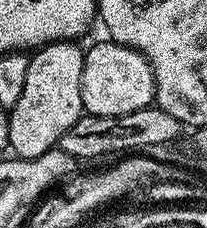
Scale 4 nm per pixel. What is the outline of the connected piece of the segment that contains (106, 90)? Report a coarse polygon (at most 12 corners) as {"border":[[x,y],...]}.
{"border":[[130,46],[86,51],[83,109],[125,116],[155,102],[155,77]]}

